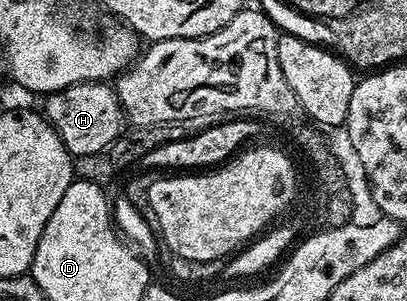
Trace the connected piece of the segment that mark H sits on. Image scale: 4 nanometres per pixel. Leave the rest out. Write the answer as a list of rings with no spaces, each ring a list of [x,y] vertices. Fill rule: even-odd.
[[[110,83],[74,84],[60,92],[46,93],[42,100],[41,115],[57,130],[72,157],[103,152],[124,135],[123,107]]]

